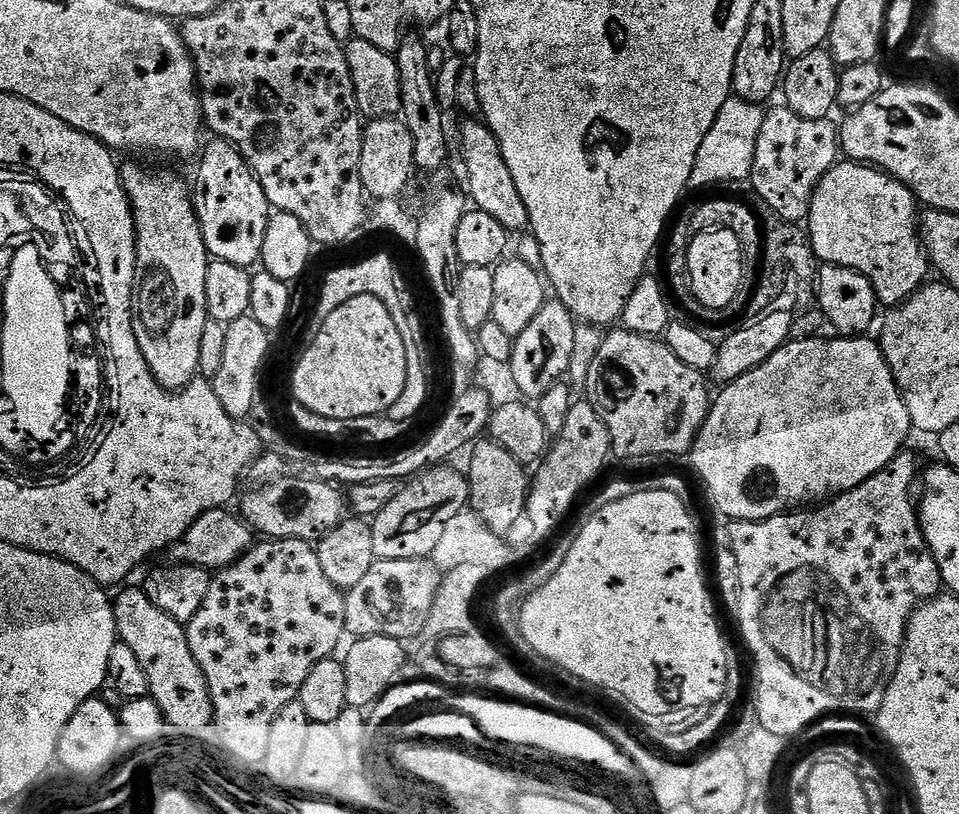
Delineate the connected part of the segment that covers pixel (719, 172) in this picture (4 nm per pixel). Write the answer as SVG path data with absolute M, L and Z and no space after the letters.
M729 98L718 110L710 134L698 146L698 158L694 158L694 170L690 174L690 185L695 188L708 188L711 184L728 184L731 180L747 181L754 166L754 146L758 146L758 130L762 130L765 109L749 100Z

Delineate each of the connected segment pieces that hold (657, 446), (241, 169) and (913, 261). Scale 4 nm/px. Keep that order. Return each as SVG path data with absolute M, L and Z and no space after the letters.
M619 330L620 332L612 332L603 337L600 341L600 349L594 357L594 363L590 366L590 374L588 380L584 384L584 392L588 403L594 406L594 410L598 414L598 418L602 418L602 422L606 426L606 430L612 439L612 452L620 455L624 460L640 460L643 456L676 456L679 452L684 454L691 453L692 444L696 441L696 435L700 432L700 427L706 422L708 410L710 407L710 395L708 396L708 384L705 373L694 370L690 366L686 366L686 362L682 362L682 358L678 358L678 354L674 354L674 350L670 350L670 346L665 344L663 339L655 336L643 336L637 332L627 330Z
M212 138L203 145L199 153L200 165L196 168L196 188L194 184L194 203L196 217L212 260L234 262L234 266L251 269L261 263L262 242L266 236L266 226L270 215L270 205L258 178L250 170L242 154L228 140Z
M837 162L830 171L822 178L822 182L818 182L818 186L812 195L810 202L810 210L806 221L806 235L812 246L812 254L816 257L821 265L837 264L838 266L846 266L850 270L854 270L858 274L862 274L870 281L876 291L876 299L881 305L895 306L901 304L903 300L909 300L919 288L924 287L929 279L930 265L928 263L928 253L924 251L924 244L920 240L920 226L918 223L918 201L916 195L911 192L906 185L898 182L882 168L874 168L871 164L858 164L855 162Z

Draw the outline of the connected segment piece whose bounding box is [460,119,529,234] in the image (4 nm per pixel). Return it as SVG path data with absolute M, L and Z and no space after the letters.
M479 119L468 120L460 128L460 144L464 147L464 172L468 175L467 195L479 211L490 214L490 218L498 218L502 226L510 234L516 234L529 227L526 206L522 202L522 194L518 194L518 186L514 186L514 177L510 175L510 166L506 166L506 158L502 158L502 150L498 146L498 138L488 125Z

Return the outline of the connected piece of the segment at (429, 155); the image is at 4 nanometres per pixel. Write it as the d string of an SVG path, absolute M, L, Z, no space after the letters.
M405 35L394 55L400 79L402 102L400 116L404 125L410 130L410 138L414 138L414 162L417 169L432 172L440 168L448 160L448 136L444 133L445 111L438 106L436 81L428 65L427 43L423 44L416 36Z

